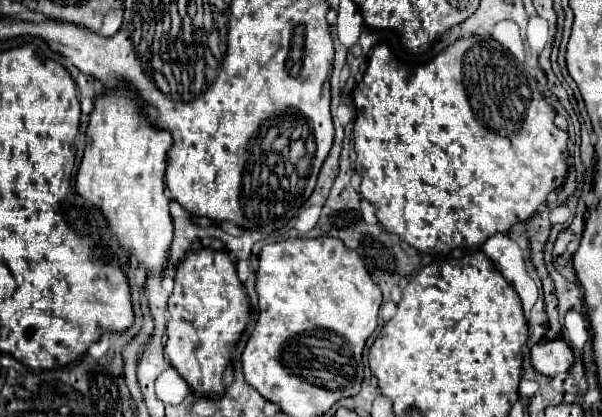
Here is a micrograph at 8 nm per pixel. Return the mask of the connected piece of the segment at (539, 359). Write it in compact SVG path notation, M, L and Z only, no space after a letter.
M563 338L549 340L549 342L541 340L531 348L533 370L547 378L567 372L571 368L571 364L573 364L573 352Z

